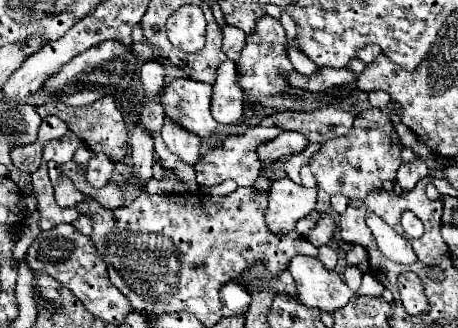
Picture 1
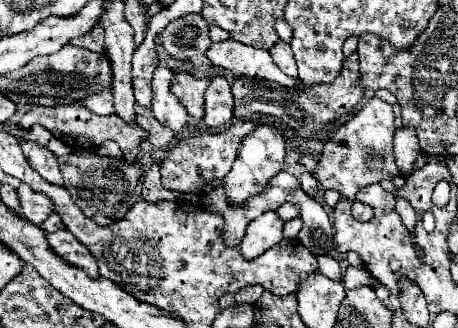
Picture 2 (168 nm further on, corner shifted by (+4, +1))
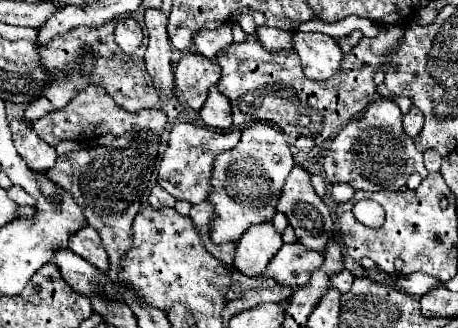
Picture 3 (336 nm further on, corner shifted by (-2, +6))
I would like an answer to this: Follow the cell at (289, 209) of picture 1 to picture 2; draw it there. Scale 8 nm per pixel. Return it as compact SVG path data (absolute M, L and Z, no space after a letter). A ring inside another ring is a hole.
M268 211L268 213L256 217L246 227L246 235L240 243L240 253L248 261L256 259L260 253L268 251L270 247L274 247L276 243L282 241L282 227L284 227L284 223L280 221L280 217L274 211Z

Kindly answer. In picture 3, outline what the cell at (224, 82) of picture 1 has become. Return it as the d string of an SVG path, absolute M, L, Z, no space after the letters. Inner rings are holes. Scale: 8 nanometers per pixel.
M214 84L208 92L208 100L204 108L200 110L200 116L206 126L216 128L216 130L230 130L232 128L232 108L230 100L218 90Z

